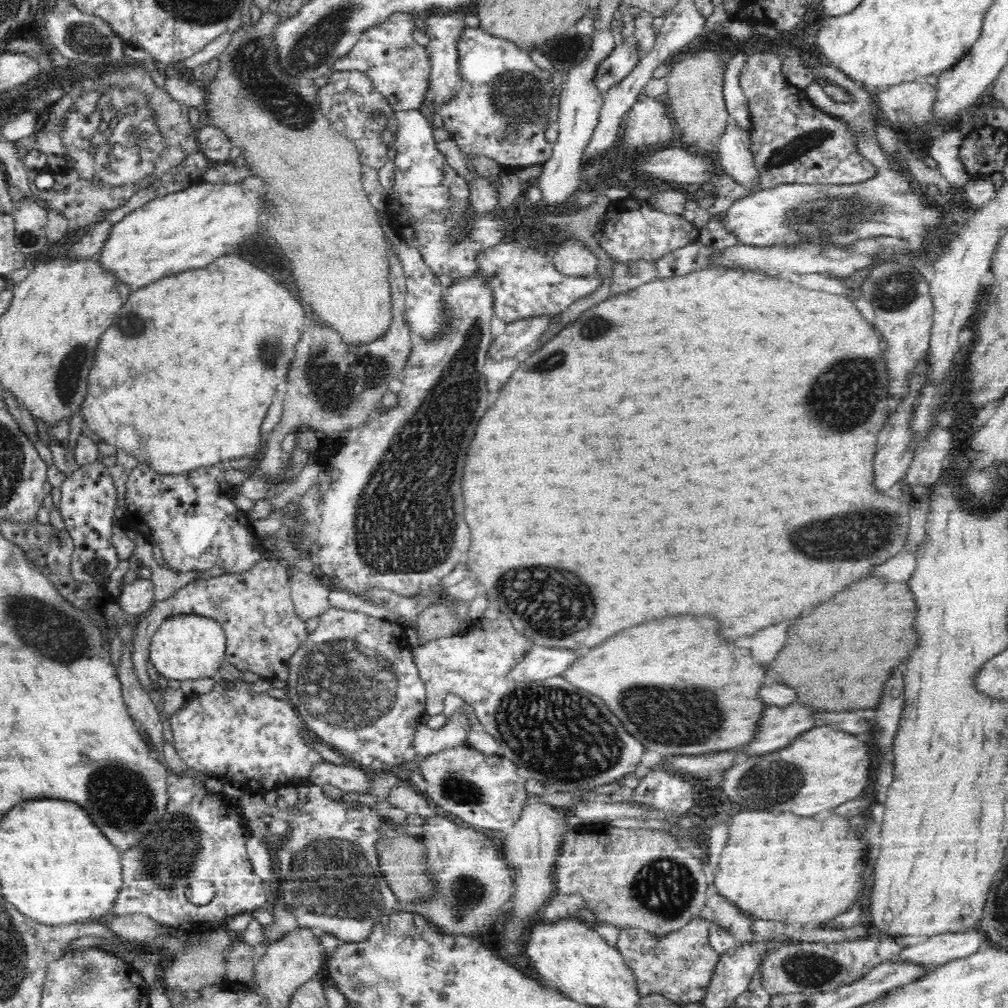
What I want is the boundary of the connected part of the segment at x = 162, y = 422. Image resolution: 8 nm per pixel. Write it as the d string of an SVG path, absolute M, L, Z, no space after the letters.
M221 256L214 260L204 270L180 272L165 276L160 280L136 289L130 294L130 302L118 312L114 324L102 334L94 368L90 372L88 380L88 392L81 404L80 415L84 420L84 428L92 430L102 442L114 445L118 449L125 450L136 457L140 463L147 464L152 470L163 475L184 474L196 470L214 466L223 460L234 458L252 458L265 446L265 436L262 431L262 422L268 414L268 408L272 404L276 386L286 380L286 370L290 368L290 362L294 358L294 346L300 341L304 331L304 310L302 304L282 286L276 282L276 278L268 272L258 270L250 262L238 258L238 256Z

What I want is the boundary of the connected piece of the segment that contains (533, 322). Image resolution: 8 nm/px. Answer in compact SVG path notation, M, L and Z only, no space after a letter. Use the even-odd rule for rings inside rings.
M534 316L507 324L506 331L492 342L488 355L500 362L504 358L514 358L522 350L527 351L549 330L552 318L553 316Z

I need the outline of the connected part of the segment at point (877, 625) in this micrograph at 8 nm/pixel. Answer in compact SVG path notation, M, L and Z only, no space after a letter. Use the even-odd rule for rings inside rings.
M868 576L838 592L828 602L814 608L810 616L796 620L790 628L790 646L772 662L772 668L798 690L802 702L814 708L844 712L866 709L869 705L880 706L886 682L892 676L890 672L898 666L904 669L910 654L920 644L916 626L918 603L908 584L909 581ZM828 650L836 654L826 658ZM828 688L834 688L834 698L830 698ZM856 688L862 688L862 692L858 694Z

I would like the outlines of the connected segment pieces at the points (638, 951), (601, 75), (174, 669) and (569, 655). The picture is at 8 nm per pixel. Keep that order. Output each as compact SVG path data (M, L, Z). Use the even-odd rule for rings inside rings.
M695 917L688 925L665 935L652 934L640 928L620 931L617 949L638 977L638 991L642 996L661 994L681 1004L696 1004L708 994L714 967L719 961L716 949L709 945L709 929L712 923Z
M628 39L624 42L618 42L612 50L612 54L604 62L600 62L600 66L598 66L596 85L602 89L602 94L627 77L640 62L642 54L636 40L632 43Z
M180 614L168 617L152 636L149 660L160 675L168 680L216 678L220 665L225 662L226 633L217 620L205 616Z
M534 645L520 664L514 666L510 677L517 681L546 680L552 676L560 676L568 670L580 654L576 650L566 648L541 647Z

